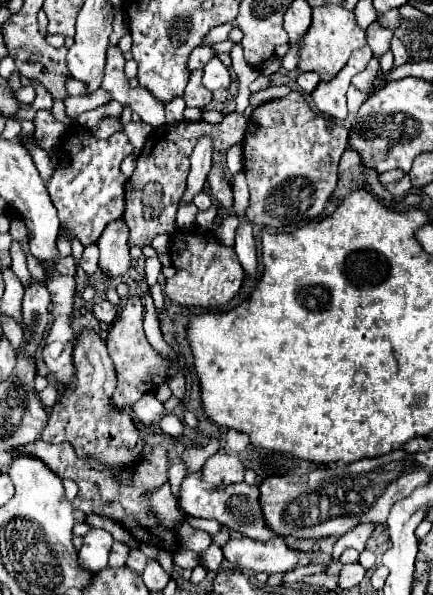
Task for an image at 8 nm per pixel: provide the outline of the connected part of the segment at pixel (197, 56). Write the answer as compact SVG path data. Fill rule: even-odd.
M197 47L191 55L189 55L189 71L195 69L203 69L203 65L213 57L211 47Z

